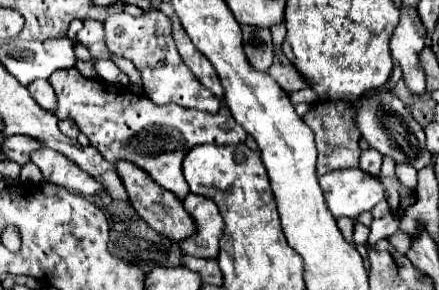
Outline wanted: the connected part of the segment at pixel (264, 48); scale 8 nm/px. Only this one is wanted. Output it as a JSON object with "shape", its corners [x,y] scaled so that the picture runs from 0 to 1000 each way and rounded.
{"shape":[[[551,90],[551,124],[556,124],[556,186],[569,228],[588,248],[610,248],[610,234],[620,228],[615,103]]]}

